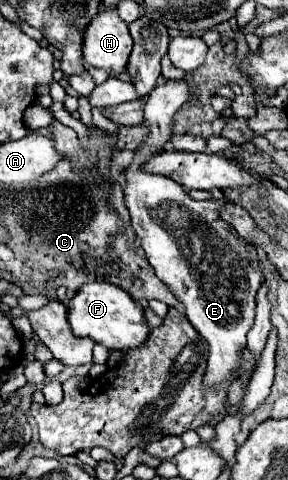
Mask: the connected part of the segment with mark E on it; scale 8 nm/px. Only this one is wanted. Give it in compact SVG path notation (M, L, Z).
M184 79L176 81L160 81L158 87L148 95L148 103L144 109L144 123L150 127L148 141L136 151L132 165L126 169L126 187L124 187L124 201L132 217L132 227L138 235L140 247L146 253L148 263L154 267L158 279L170 287L174 297L186 307L186 317L194 329L208 341L210 345L210 359L208 371L204 377L206 385L216 385L222 381L232 379L232 369L240 363L240 349L246 345L246 333L254 325L254 307L256 307L256 291L260 289L264 277L256 257L256 247L238 235L234 227L230 227L222 217L220 209L226 199L210 199L210 201L196 201L192 199L178 183L166 179L162 175L150 175L140 171L142 163L170 139L170 125L174 113L190 99L190 89Z

